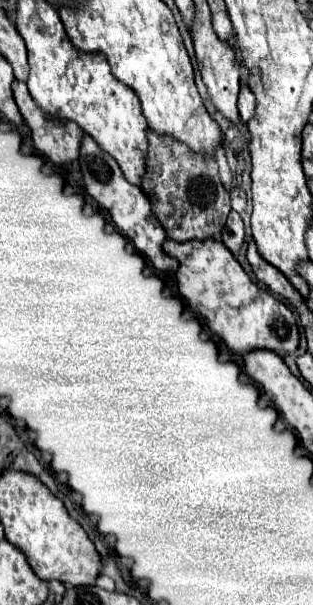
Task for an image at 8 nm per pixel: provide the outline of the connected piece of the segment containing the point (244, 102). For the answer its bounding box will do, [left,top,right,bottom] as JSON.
[239,85,255,123]

